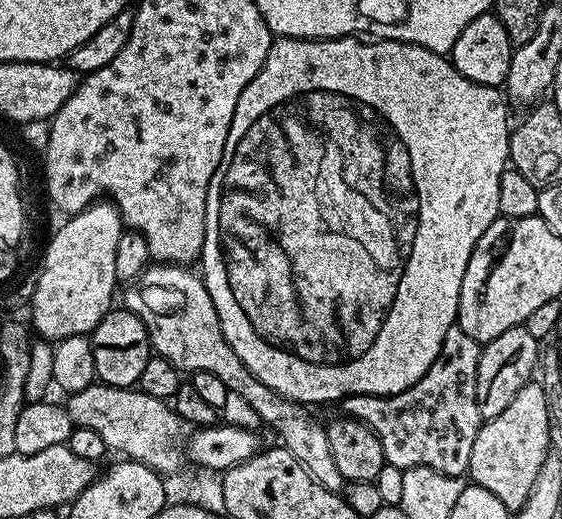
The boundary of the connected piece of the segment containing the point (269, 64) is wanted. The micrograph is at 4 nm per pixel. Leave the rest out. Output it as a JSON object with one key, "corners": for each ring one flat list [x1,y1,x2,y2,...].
{"corners":[[360,37,347,39,282,39,277,38,272,44,270,53,250,85,242,89,238,97,238,105,234,109,234,121,230,121,230,133,226,137,226,149,222,153,222,161,210,181,210,189,206,197,206,237,204,248,200,254,199,266,204,266,202,278,210,297,214,301,214,309,218,313,218,321,222,325,224,339,238,353,242,365,262,385,266,385,274,393,278,393,284,399,293,399,295,403,312,405,311,403,328,403,331,399,343,401,350,395,397,395,410,385,414,385,434,365,442,345,446,341,446,333,456,323,458,313,458,301,462,293,462,277,466,277,466,265,470,265,470,257,486,229,500,215,498,209,498,181,502,181,502,173,510,163,508,154,508,140,510,138,510,122,508,123,509,100,500,87,487,87,481,83,470,81,458,73,458,69,452,64,451,58,434,53,422,45,403,43,393,39,379,41,365,41]]}

